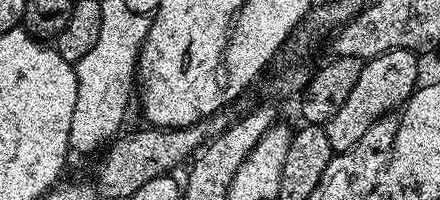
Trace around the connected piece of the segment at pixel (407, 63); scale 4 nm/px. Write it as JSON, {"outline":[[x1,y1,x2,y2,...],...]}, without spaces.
{"outline":[[388,49,383,55,368,58,362,64,359,80,355,83,351,95,347,95,343,107,339,107,337,114,323,126,334,154,355,147,355,143,359,143,359,138,369,130,371,123,375,123,375,119,386,116,393,111,393,108,396,110,398,106,409,100,414,89,419,85,417,61,419,61,418,54,412,53,409,49]]}

